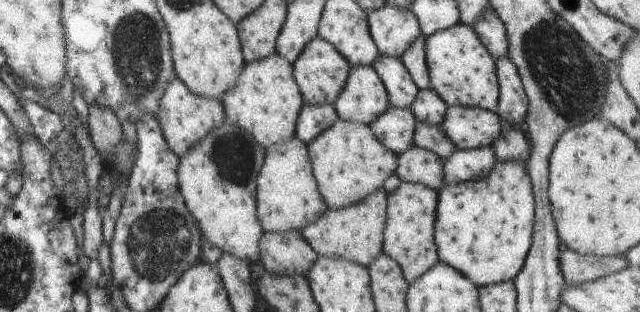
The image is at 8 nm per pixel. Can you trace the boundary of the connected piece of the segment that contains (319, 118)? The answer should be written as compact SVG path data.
M303 104L296 119L295 136L300 142L310 144L318 134L328 130L338 117L333 104L324 104L324 106Z

